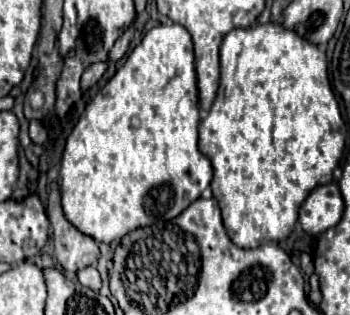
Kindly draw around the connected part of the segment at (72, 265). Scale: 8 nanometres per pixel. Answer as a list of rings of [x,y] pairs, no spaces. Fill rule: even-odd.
[[[58,186],[52,188],[48,202],[48,220],[52,224],[52,240],[54,240],[54,258],[64,268],[68,276],[74,276],[78,270],[96,264],[100,260],[98,244],[76,230],[62,214],[60,208],[60,192]]]

